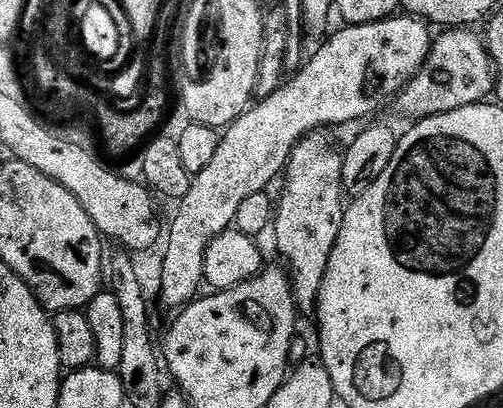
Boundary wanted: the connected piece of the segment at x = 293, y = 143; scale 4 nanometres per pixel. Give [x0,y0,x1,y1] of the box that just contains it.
[159,16,431,312]

